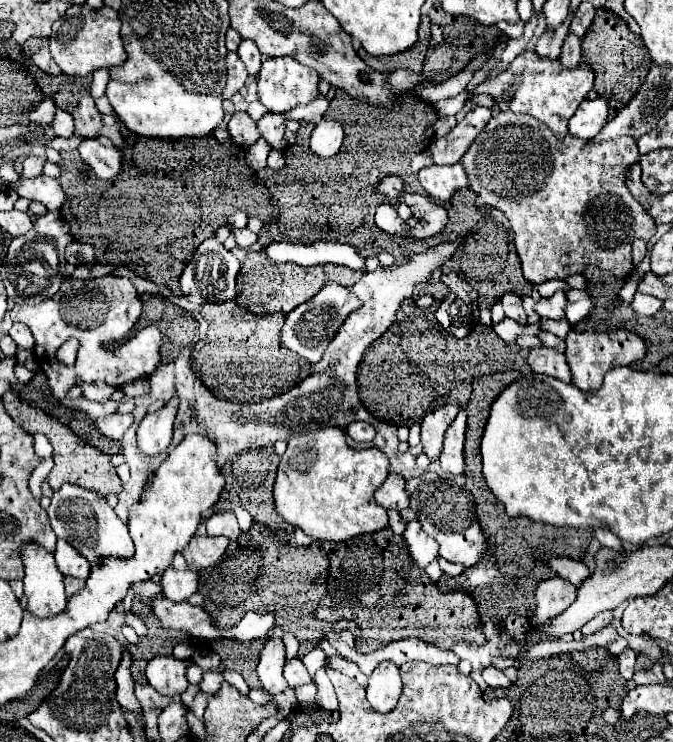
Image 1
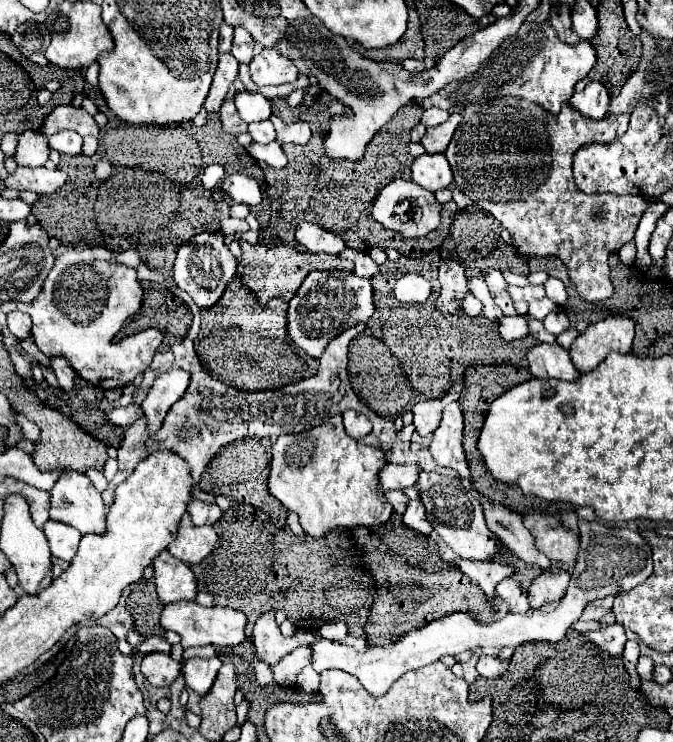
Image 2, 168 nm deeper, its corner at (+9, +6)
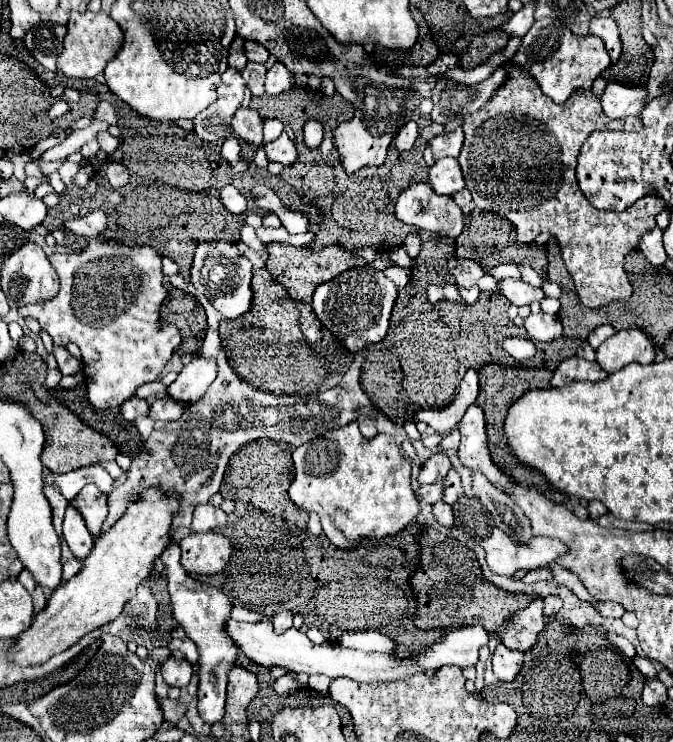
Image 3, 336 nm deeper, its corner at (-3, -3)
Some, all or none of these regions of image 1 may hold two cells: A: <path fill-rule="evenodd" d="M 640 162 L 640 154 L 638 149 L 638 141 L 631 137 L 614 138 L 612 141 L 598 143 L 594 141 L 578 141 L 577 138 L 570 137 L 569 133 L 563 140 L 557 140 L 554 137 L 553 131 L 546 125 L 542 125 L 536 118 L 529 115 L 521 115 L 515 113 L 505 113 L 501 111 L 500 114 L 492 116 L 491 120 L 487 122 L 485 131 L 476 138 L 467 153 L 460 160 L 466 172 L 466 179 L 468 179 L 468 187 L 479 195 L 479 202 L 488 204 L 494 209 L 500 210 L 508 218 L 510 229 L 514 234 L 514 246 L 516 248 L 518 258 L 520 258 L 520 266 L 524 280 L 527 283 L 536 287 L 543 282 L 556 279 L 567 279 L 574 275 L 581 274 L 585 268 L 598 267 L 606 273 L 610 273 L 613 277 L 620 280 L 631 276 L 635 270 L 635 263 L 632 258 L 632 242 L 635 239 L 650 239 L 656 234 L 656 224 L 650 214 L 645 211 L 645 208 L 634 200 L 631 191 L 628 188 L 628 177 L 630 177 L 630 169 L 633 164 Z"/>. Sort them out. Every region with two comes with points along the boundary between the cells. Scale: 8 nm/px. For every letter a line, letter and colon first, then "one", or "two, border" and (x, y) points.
A: one

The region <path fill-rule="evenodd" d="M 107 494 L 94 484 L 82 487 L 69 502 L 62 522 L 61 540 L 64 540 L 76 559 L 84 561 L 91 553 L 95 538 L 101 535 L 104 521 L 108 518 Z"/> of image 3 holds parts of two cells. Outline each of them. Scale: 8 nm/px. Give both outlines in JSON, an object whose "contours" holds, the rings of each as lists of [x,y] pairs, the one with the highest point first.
{"contours":[[[[89,484],[82,487],[69,504],[83,517],[84,524],[93,538],[98,538],[103,523],[108,518],[107,494],[99,491],[98,486]]],[[[68,504],[65,511],[61,540],[64,540],[72,555],[79,559],[80,562],[88,557],[95,543],[95,538],[89,533],[83,517],[71,504]]]]}

